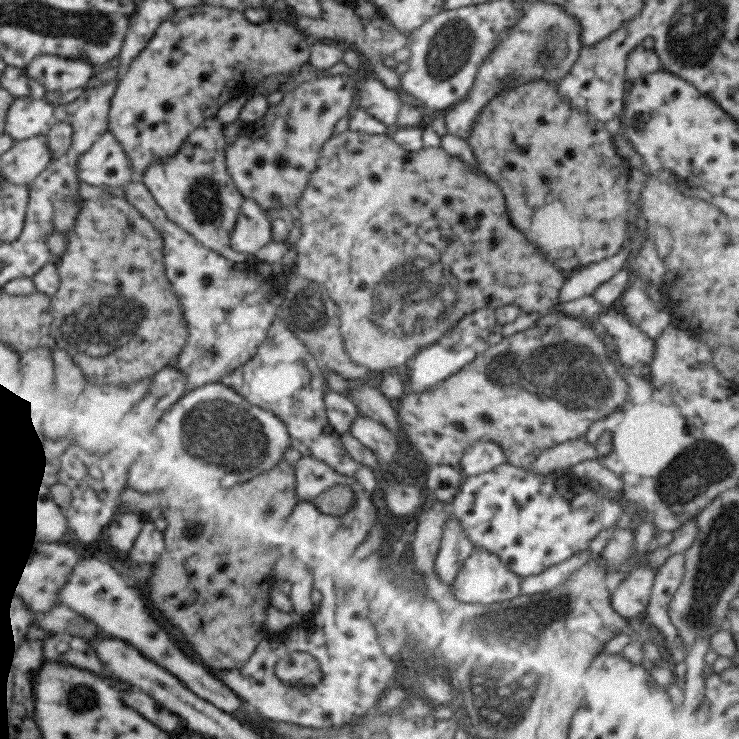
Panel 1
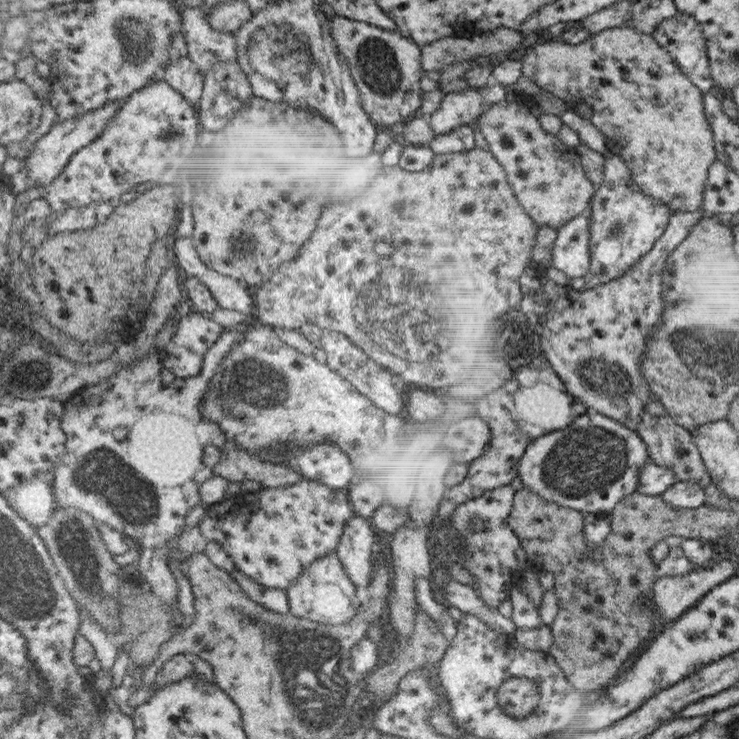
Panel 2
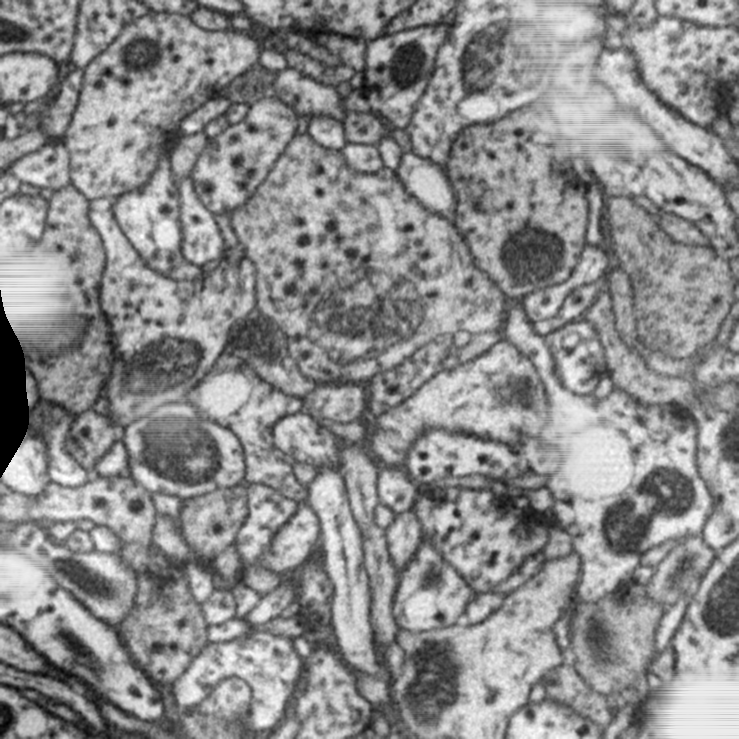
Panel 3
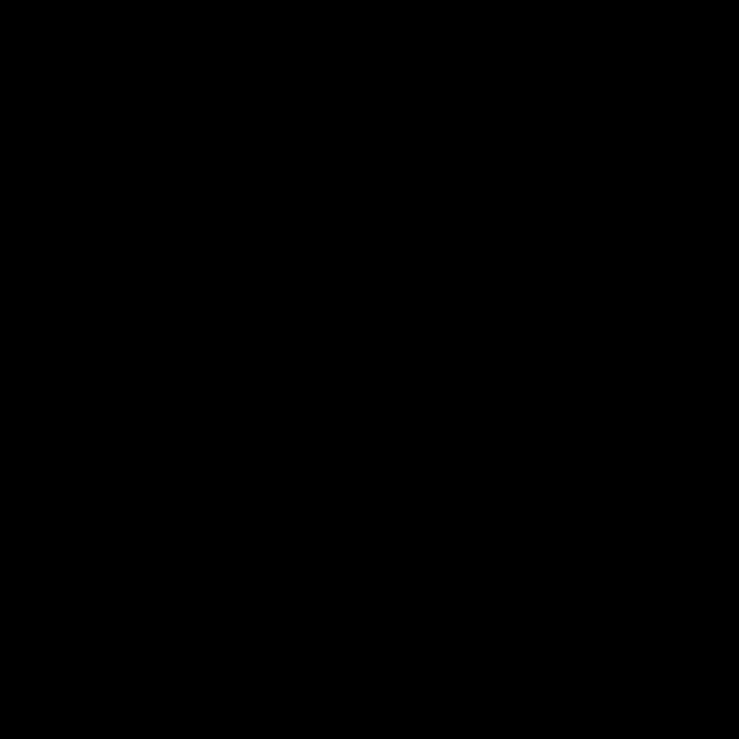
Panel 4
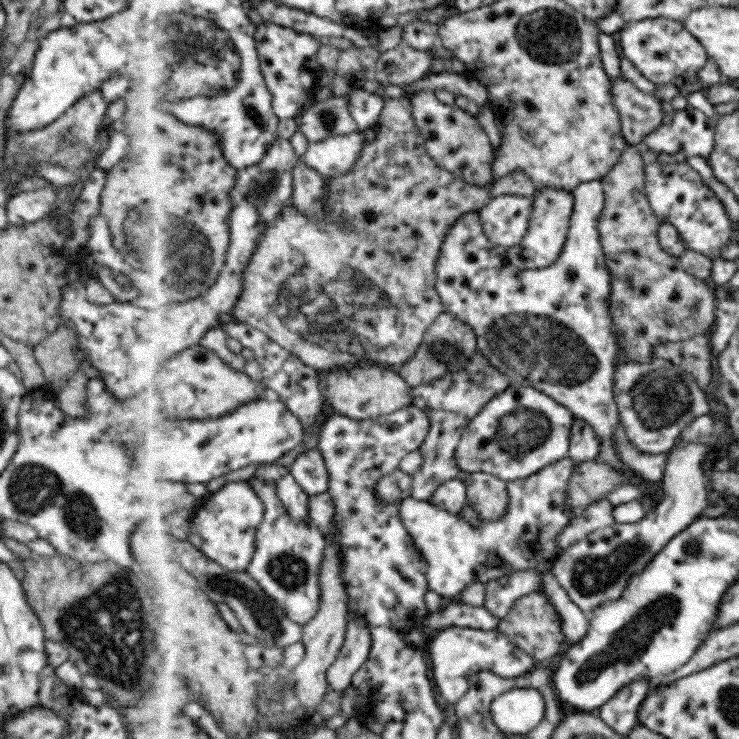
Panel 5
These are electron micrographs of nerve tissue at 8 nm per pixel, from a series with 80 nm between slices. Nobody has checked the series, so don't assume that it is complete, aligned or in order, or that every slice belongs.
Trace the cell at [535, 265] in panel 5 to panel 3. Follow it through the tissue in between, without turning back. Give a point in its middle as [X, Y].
[148, 216]

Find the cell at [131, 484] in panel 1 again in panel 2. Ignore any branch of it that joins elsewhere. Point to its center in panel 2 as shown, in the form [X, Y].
[685, 495]

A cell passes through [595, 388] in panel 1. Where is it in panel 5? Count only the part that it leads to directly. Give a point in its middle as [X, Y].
[196, 384]

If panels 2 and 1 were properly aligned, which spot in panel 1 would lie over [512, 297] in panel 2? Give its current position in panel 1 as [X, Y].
[306, 273]

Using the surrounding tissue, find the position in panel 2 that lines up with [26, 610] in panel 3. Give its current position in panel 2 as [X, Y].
[726, 630]

